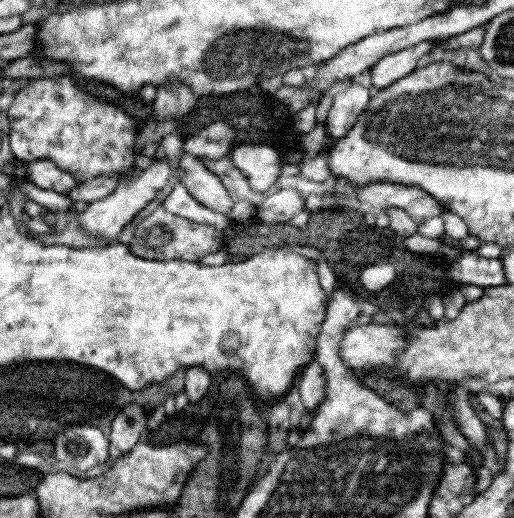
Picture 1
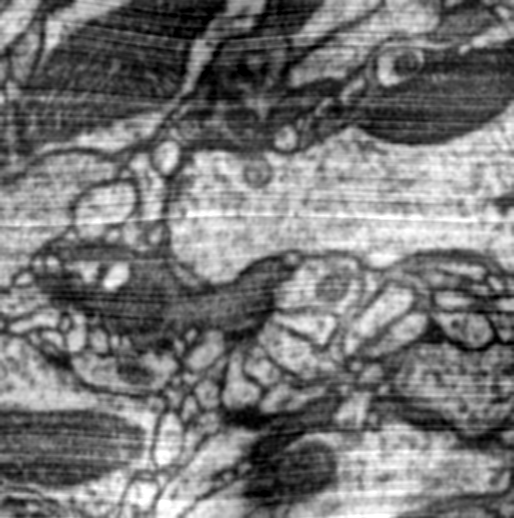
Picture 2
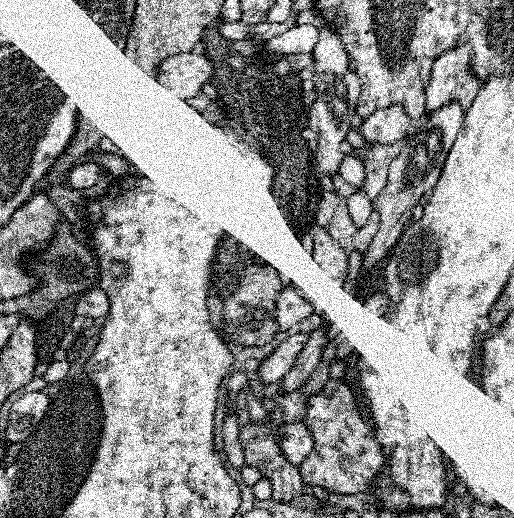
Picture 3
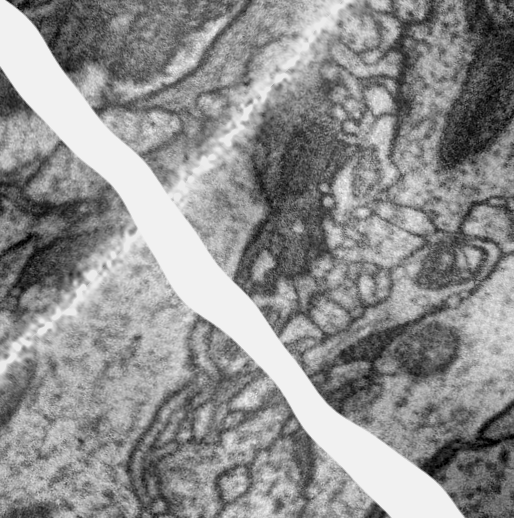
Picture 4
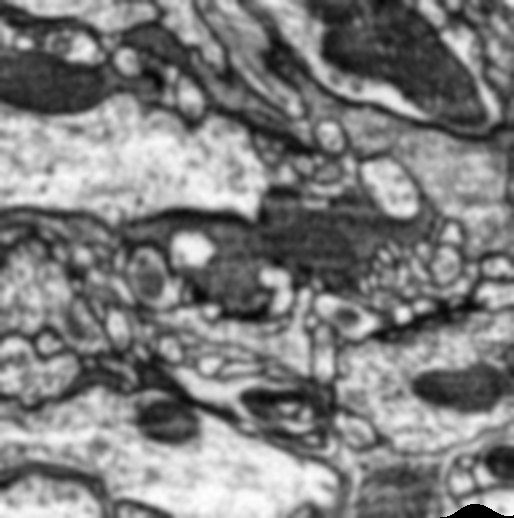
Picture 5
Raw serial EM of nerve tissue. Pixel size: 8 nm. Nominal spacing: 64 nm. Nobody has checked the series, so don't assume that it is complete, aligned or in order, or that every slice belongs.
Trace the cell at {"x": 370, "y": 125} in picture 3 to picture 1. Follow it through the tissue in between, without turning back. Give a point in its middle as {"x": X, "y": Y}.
{"x": 348, "y": 102}

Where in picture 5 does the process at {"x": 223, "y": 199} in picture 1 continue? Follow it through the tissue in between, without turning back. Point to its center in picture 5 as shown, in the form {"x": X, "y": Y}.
{"x": 169, "y": 349}

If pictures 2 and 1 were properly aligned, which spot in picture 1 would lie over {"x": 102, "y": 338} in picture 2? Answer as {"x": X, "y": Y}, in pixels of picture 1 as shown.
{"x": 394, "y": 228}

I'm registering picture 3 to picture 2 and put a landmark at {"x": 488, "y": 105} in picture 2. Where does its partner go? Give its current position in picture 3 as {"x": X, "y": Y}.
{"x": 67, "y": 492}

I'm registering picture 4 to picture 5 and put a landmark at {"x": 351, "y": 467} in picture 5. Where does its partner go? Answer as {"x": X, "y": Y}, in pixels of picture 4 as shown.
{"x": 513, "y": 238}

